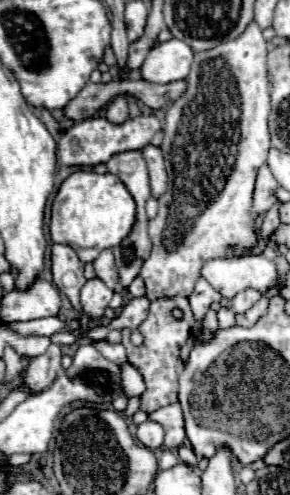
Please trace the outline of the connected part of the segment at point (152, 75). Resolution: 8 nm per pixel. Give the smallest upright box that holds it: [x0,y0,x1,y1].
[140,39,194,83]

